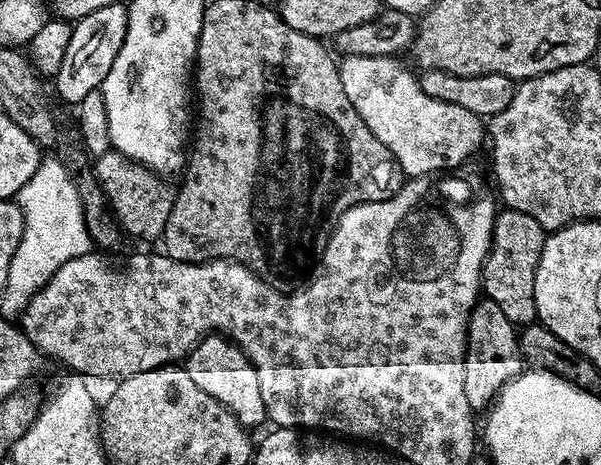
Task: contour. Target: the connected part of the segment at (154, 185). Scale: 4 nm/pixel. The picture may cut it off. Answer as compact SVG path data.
M112 148L95 159L95 177L105 194L108 209L112 210L118 226L128 237L130 234L133 238L160 239L164 235L175 193L174 187L165 183L168 181Z

